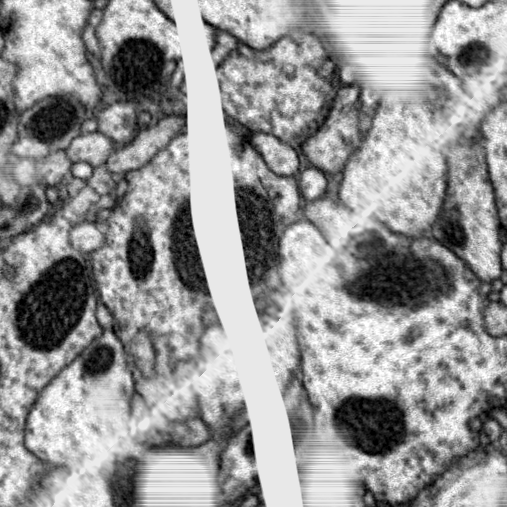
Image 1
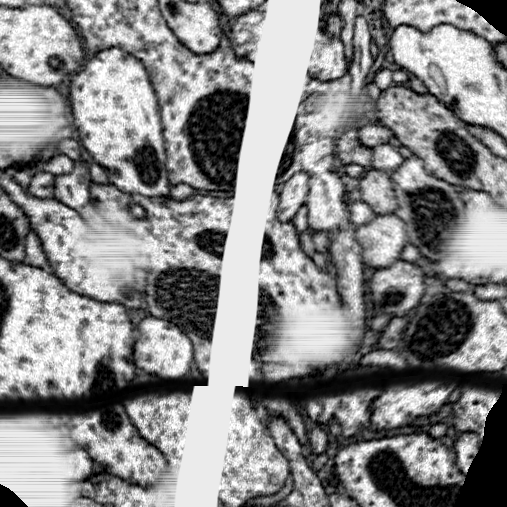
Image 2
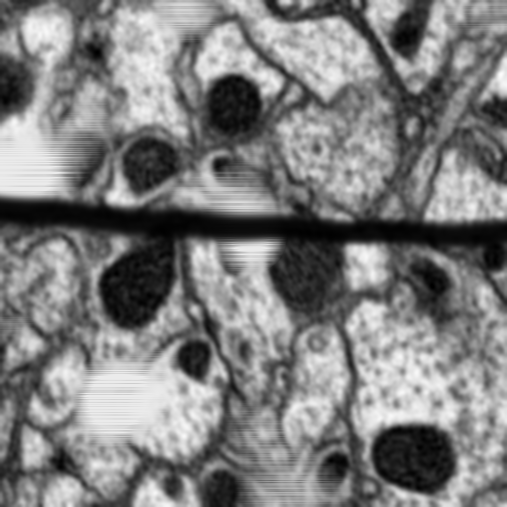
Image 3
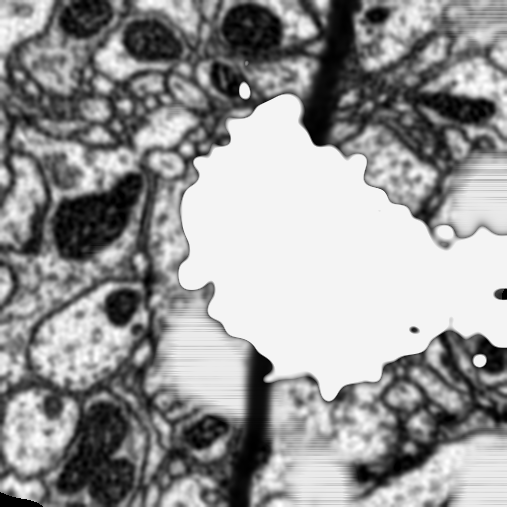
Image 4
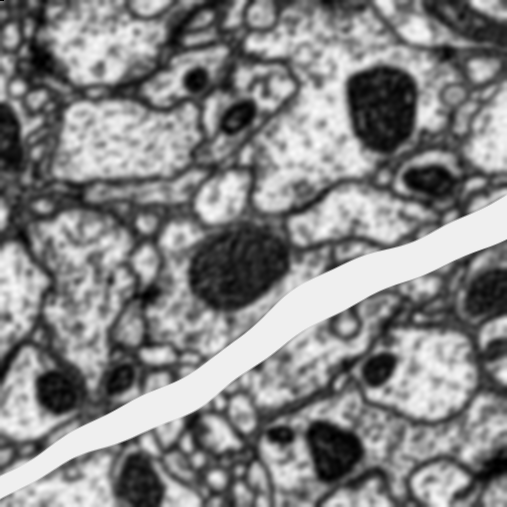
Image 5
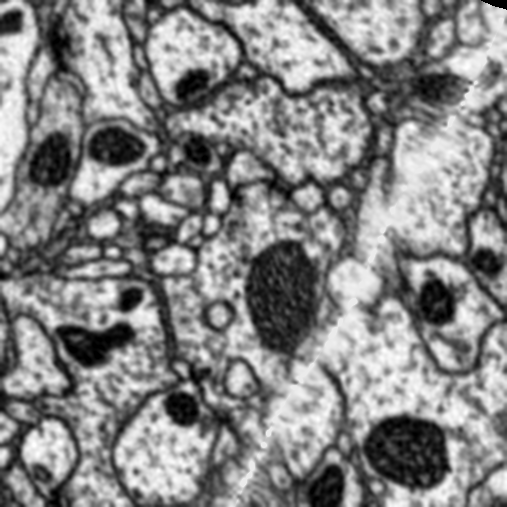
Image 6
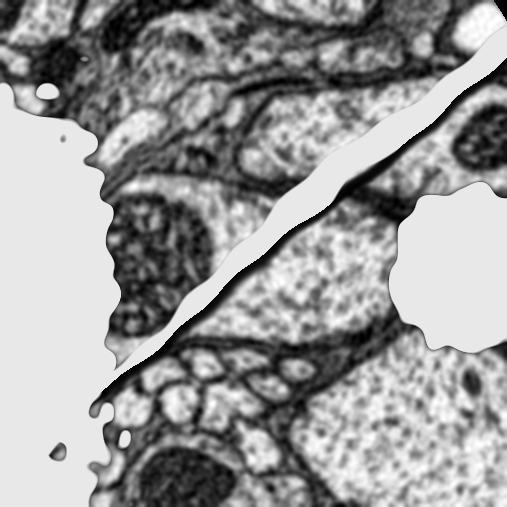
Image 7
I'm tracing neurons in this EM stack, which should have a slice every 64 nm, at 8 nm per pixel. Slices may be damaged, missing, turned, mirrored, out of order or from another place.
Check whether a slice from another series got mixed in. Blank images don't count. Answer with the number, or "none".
7

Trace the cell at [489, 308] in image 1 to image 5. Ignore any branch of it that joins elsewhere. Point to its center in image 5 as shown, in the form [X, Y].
[261, 11]

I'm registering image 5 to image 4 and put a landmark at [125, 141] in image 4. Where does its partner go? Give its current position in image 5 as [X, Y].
[248, 463]

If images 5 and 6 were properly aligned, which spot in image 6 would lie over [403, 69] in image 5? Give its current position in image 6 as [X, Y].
[440, 481]

